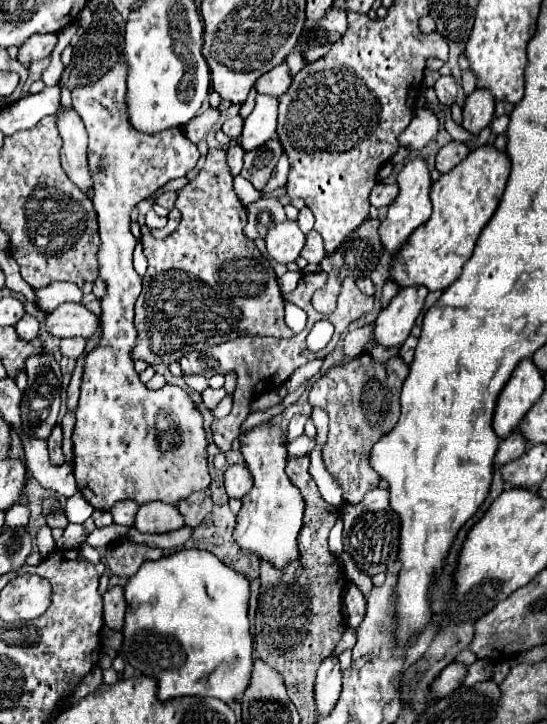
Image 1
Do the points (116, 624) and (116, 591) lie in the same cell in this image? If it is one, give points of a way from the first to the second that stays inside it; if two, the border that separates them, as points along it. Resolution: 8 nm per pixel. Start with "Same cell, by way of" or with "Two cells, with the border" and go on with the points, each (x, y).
Same cell, by way of (120, 609)

